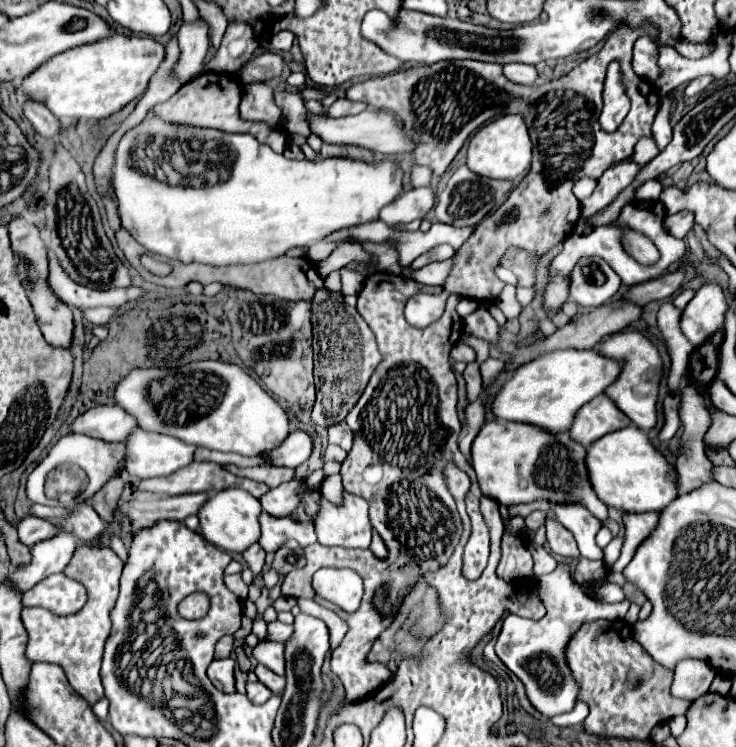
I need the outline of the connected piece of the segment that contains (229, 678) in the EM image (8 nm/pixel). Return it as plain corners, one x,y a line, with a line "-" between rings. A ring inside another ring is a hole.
232,658
214,660
208,666
208,678
218,690
234,692
234,660

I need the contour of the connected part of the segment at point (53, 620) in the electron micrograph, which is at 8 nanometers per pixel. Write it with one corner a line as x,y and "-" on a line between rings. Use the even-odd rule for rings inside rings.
82,544
76,550
76,558
70,560
64,574
90,574
90,600
84,608
70,616
56,616
54,612
38,606
28,606
22,610
22,622
28,630
28,658
34,662
52,662
64,668
70,686
94,706
104,698
104,686
100,680
100,662
104,644
110,636
110,612
118,600
122,560
110,548
88,548

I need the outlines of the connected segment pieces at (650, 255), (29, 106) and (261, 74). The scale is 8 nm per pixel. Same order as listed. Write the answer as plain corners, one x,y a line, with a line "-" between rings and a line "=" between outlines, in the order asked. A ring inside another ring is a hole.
626,232
624,238
624,248
628,248
628,252
640,262
640,264
654,264
658,260
658,250
656,246
642,234
634,234
634,232
=
26,100
24,106
24,116
30,120
30,124
34,126
34,130
46,138
56,138
60,132
60,122
56,120
56,116
52,116
52,112
44,106
38,104
34,100
=
264,52
244,64
244,68
240,70
240,80
244,84
268,82
272,78
282,76
284,66
286,66
286,62
278,52

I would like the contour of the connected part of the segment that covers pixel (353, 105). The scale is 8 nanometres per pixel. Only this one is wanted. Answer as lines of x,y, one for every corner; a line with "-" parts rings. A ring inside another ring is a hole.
342,98
342,100
336,100
330,108
328,108
328,116
332,118
340,118
340,116
352,116
352,114
358,114
362,110
366,110
368,104
364,102
354,102
354,100
348,100
348,98

